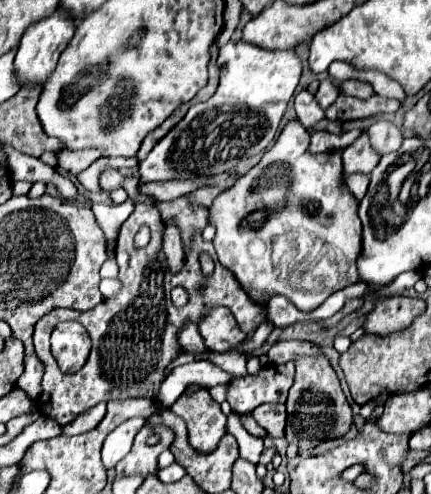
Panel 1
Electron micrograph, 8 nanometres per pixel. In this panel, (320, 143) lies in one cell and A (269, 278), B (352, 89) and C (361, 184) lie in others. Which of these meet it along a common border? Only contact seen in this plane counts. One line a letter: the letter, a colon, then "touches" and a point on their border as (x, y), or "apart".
A: touches (319, 152)
B: apart
C: apart

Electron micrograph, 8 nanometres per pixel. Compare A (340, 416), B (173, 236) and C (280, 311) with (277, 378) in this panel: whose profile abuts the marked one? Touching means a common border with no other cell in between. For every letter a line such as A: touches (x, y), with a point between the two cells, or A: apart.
A: touches (292, 381)
B: apart
C: apart

